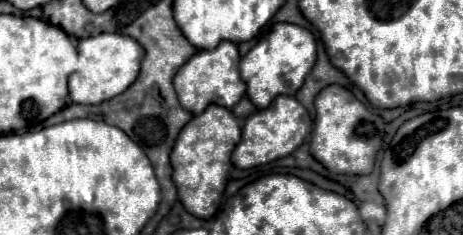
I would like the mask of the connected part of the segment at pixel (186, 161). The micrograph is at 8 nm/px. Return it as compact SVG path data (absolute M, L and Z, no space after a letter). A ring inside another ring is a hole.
M211 104L209 108L205 108L205 112L193 116L179 132L171 152L173 182L181 204L193 216L197 218L215 216L227 184L227 174L231 170L231 152L239 140L241 126L235 114L229 108L221 108L217 104Z

